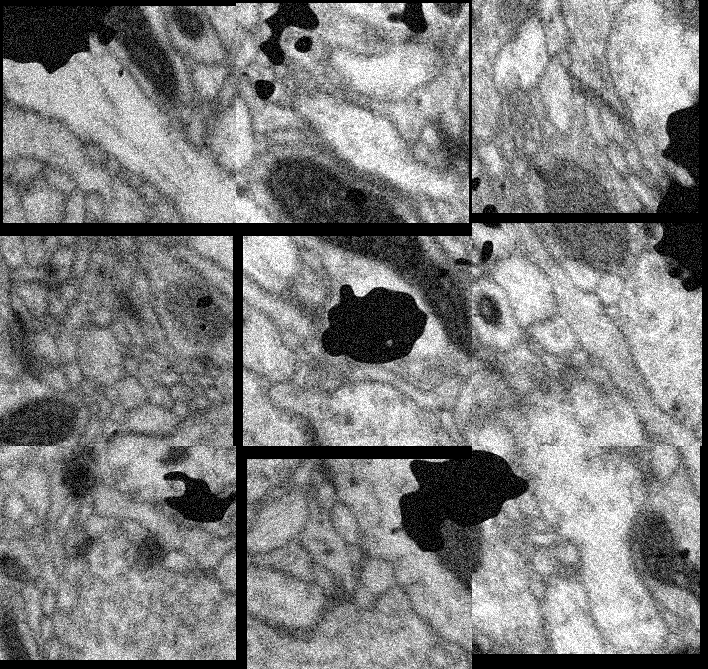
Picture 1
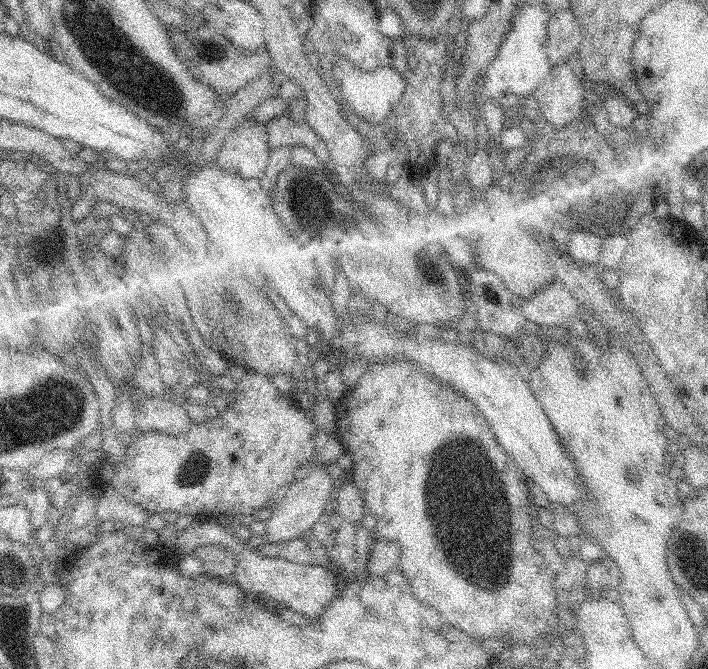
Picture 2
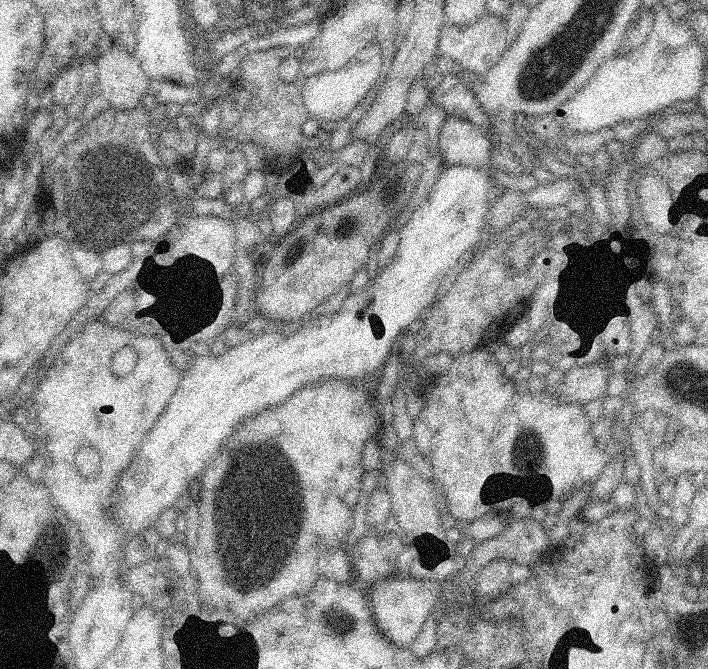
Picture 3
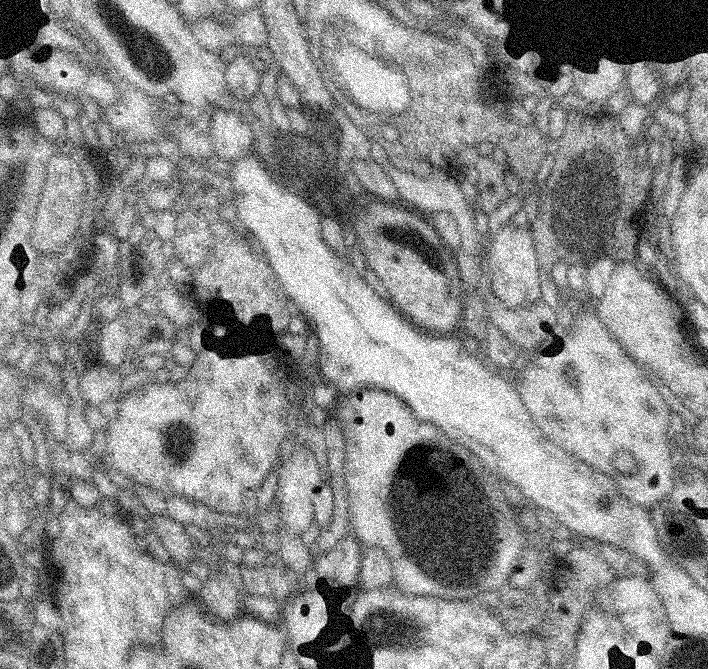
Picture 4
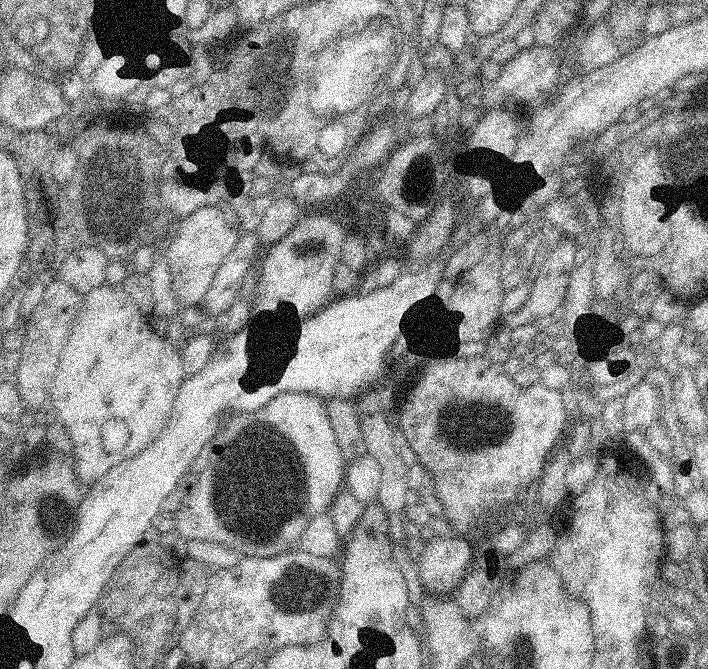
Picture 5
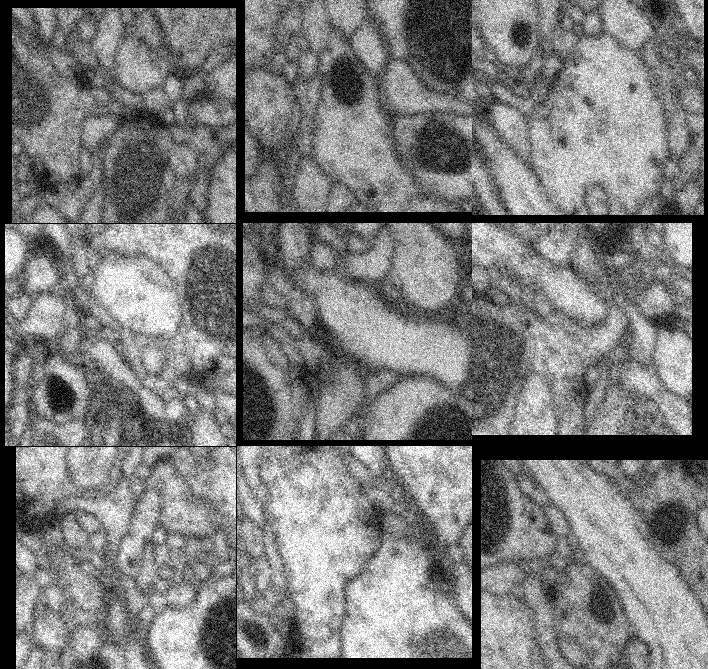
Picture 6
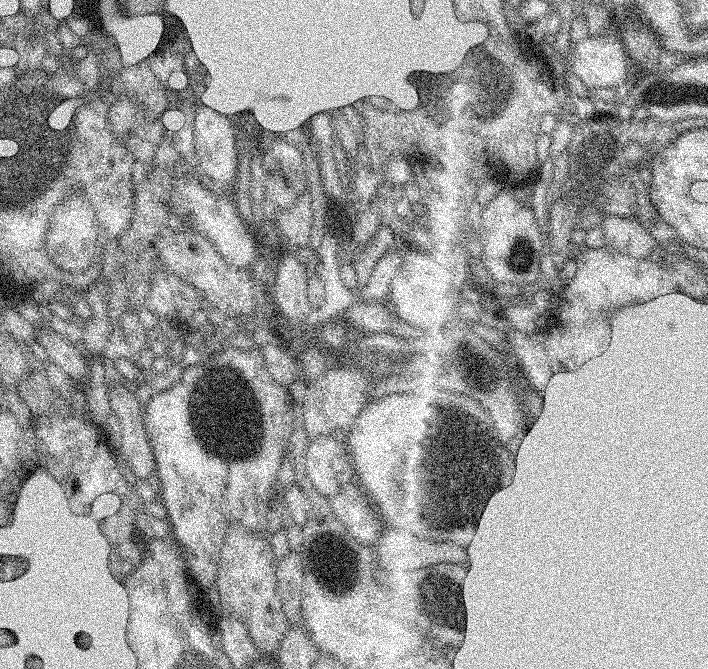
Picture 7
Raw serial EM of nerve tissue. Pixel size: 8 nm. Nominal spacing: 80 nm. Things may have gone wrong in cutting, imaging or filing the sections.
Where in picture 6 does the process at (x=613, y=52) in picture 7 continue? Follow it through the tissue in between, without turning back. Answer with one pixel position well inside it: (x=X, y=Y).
(x=134, y=69)

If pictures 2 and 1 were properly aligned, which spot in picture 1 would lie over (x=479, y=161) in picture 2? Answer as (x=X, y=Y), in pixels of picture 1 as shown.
(x=502, y=144)

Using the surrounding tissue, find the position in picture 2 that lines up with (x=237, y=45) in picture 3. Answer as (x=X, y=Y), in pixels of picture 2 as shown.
(x=455, y=34)

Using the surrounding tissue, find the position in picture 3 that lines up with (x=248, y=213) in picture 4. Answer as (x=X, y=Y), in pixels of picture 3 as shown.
(x=460, y=232)

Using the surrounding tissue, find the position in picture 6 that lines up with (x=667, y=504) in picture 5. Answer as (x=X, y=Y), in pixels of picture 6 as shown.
(x=262, y=495)

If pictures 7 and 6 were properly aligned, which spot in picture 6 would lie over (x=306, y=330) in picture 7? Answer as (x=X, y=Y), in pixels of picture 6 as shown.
(x=315, y=304)

